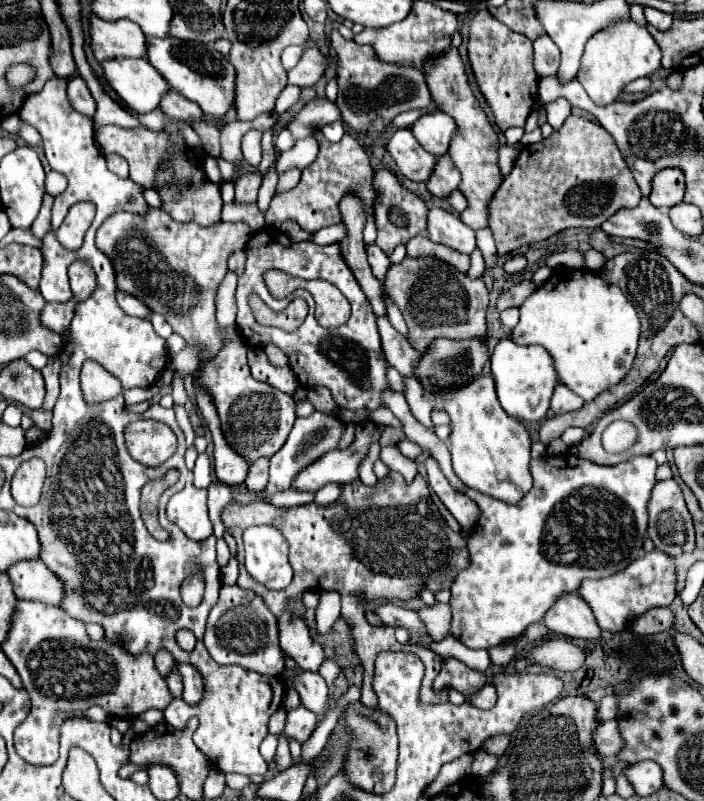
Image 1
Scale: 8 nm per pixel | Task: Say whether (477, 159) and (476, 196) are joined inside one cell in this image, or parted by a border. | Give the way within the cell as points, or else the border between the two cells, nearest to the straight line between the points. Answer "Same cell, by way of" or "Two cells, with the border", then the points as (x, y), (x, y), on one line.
Same cell, by way of (471, 177)

